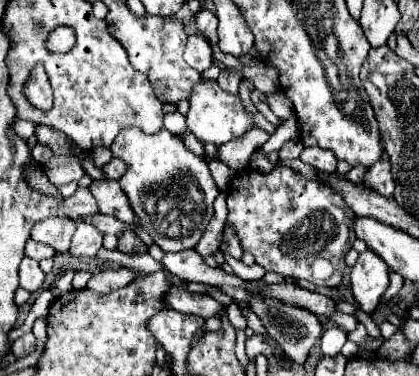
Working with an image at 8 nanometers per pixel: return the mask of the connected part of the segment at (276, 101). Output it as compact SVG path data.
M281 90L269 94L269 108L273 110L273 114L277 118L289 118L293 114L293 104L287 100L287 96L283 96Z

